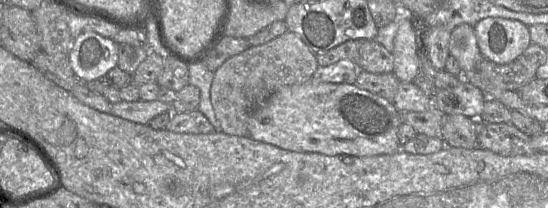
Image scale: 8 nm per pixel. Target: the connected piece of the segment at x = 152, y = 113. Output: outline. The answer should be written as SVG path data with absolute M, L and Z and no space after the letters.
M121 100L112 104L110 114L134 123L148 124L156 116L169 111L172 111L171 104L158 100L133 102Z

